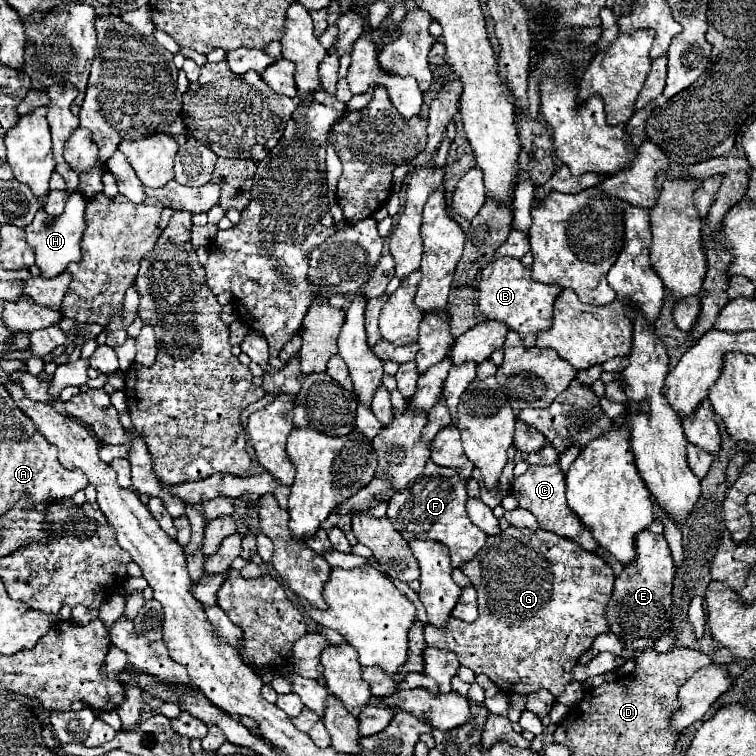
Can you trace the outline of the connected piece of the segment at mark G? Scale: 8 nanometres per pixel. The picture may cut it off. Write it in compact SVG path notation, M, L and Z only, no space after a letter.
M509 527L499 535L491 535L479 553L461 565L461 571L477 589L479 619L475 623L451 619L445 629L425 625L427 647L453 651L463 667L473 669L475 675L487 675L505 693L529 695L537 689L547 689L555 697L563 695L565 685L573 681L573 667L579 655L591 647L597 635L609 631L605 607L615 581L611 567L599 555L583 551L571 539L545 529L527 531Z

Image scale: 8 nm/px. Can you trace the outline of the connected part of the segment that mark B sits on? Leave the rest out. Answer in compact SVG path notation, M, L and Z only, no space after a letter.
M501 257L489 263L481 271L479 281L479 309L481 315L489 321L499 321L507 325L511 331L517 331L523 345L531 349L535 345L535 333L545 331L551 327L553 321L553 303L559 295L561 287L557 285L543 285L531 279L531 269L527 269L521 261L511 257Z

